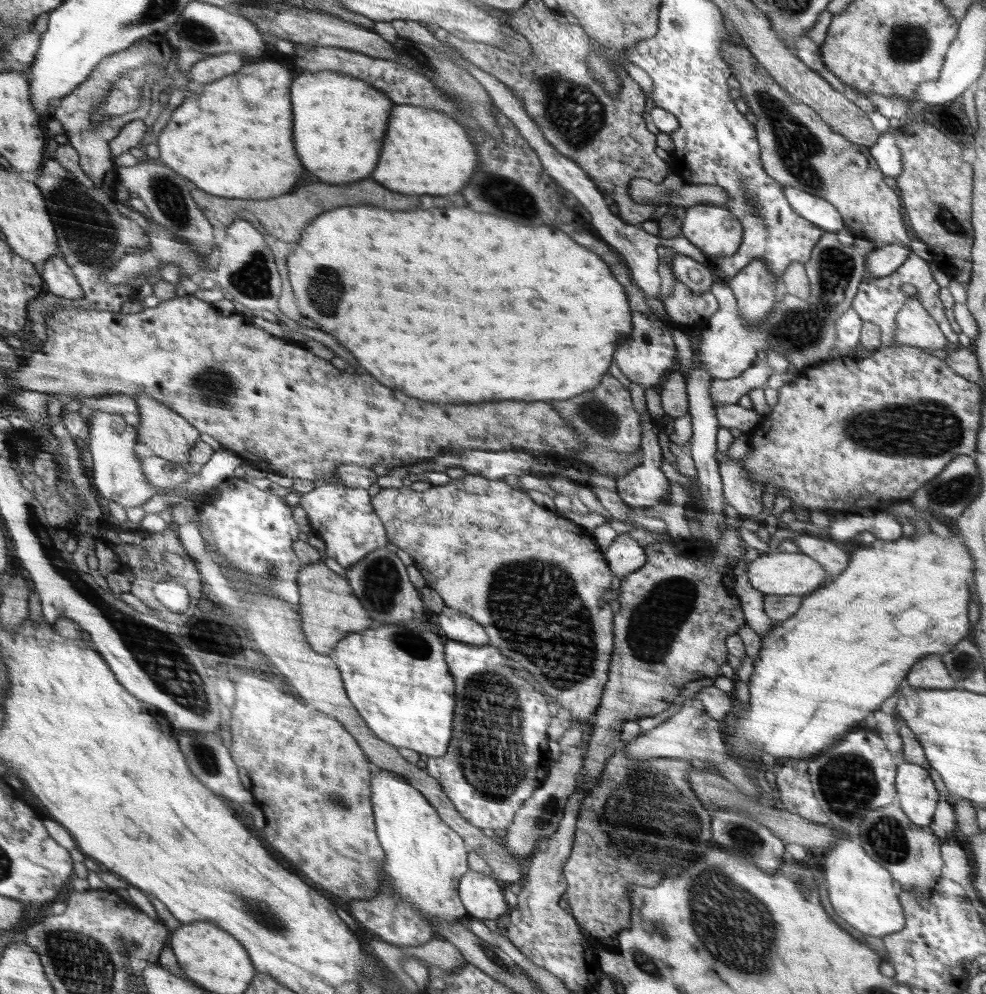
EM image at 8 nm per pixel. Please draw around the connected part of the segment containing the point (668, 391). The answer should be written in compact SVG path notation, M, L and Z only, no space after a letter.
M672 372L666 377L665 383L658 389L662 408L668 417L674 419L686 416L689 413L687 386L684 372Z

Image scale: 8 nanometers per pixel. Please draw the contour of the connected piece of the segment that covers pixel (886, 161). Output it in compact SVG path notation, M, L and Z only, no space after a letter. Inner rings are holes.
M890 129L885 134L880 135L876 144L871 147L873 148L871 151L874 160L877 160L877 164L881 165L882 172L885 172L886 176L898 178L903 169L903 160L894 130Z

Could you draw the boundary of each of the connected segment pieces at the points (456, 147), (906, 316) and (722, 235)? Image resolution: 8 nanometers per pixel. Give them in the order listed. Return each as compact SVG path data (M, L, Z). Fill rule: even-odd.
M394 105L394 112L390 112L390 136L386 136L386 148L382 148L382 160L378 160L372 178L384 188L402 194L442 196L458 192L470 180L478 162L477 148L462 124L434 109Z
M913 296L907 298L895 321L897 330L892 337L892 347L912 346L918 349L943 350L946 346L947 338L940 331L937 322Z
M698 203L687 207L681 232L686 240L712 260L737 254L745 229L726 206Z

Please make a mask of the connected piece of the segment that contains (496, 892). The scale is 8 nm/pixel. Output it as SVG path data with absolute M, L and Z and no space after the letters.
M470 870L460 882L462 904L475 919L494 920L508 910L502 888L494 878Z

